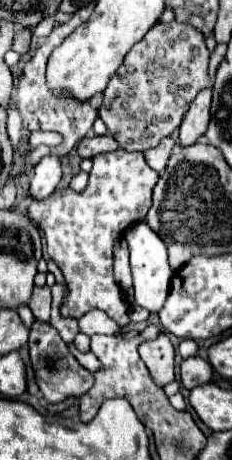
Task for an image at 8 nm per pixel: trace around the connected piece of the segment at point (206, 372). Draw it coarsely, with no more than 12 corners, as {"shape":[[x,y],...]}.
{"shape":[[199,355],[181,363],[181,385],[193,389],[213,375]]}

